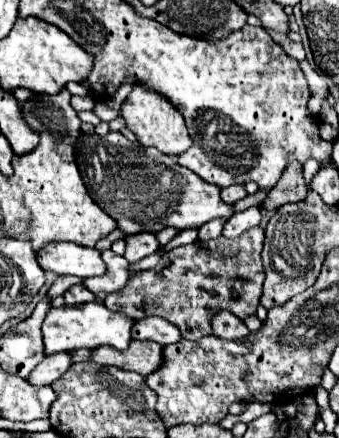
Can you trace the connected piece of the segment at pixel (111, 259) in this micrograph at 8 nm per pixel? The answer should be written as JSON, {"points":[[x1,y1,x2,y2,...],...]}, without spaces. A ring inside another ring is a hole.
{"points":[[105,250,101,256,103,256,103,262,107,264,107,272,99,278,83,280,85,288,89,288,89,292,93,292,97,298,105,298,109,292,119,290,123,282,129,280,129,274,127,274,129,264,123,256,117,256,113,250]]}

